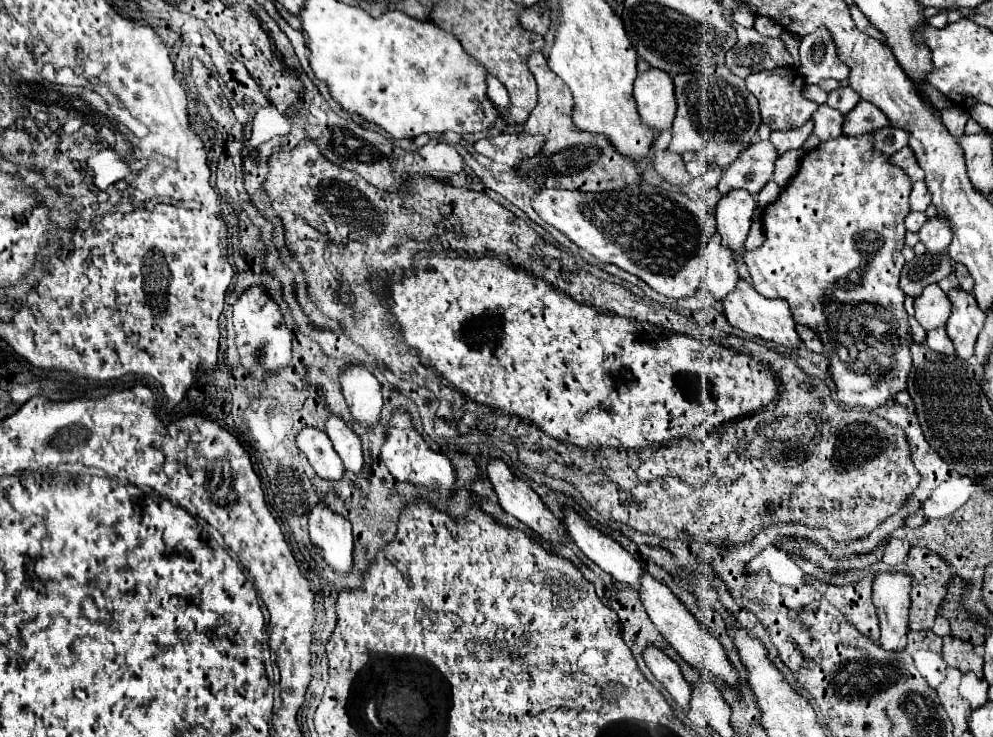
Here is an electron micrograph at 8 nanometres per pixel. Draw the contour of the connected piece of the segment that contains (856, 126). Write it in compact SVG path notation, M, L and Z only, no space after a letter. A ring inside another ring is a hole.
M860 101L848 115L846 115L846 123L844 123L844 135L866 135L870 131L878 131L888 127L890 121L888 117L876 107L870 105L868 101Z

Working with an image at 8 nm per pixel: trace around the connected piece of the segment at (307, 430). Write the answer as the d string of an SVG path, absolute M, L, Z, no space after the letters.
M304 427L298 433L296 441L320 477L342 479L344 473L342 459L338 457L338 453L334 453L334 447L330 445L330 439L326 437L324 431L314 427Z

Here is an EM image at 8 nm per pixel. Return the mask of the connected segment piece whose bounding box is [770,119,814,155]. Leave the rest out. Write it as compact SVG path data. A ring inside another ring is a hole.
M814 119L810 123L806 121L806 125L802 125L800 129L794 129L794 131L792 129L788 129L788 131L772 131L770 133L770 141L774 143L778 153L782 155L782 153L786 153L790 149L800 149L802 143L812 133L812 129L814 129Z

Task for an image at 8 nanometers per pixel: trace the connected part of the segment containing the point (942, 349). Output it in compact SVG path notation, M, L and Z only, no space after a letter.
M938 327L938 329L932 329L928 331L926 335L926 345L938 353L944 353L944 355L952 355L954 353L954 345L946 333L944 327Z

